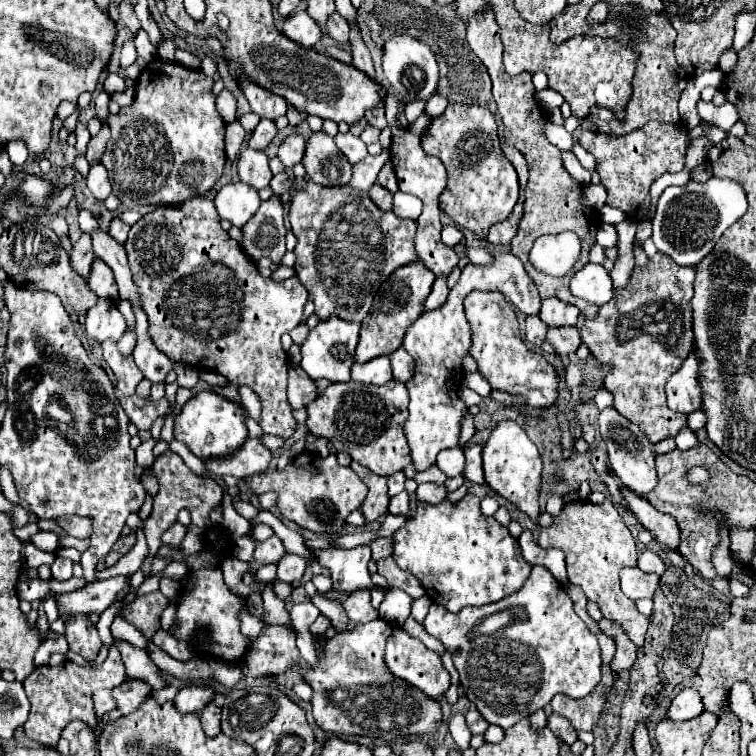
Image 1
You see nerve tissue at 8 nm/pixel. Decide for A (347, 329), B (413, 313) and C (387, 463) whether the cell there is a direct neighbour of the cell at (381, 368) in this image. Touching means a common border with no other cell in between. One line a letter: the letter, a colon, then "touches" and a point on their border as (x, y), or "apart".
A: touches (351, 369)
B: touches (372, 358)
C: touches (376, 384)

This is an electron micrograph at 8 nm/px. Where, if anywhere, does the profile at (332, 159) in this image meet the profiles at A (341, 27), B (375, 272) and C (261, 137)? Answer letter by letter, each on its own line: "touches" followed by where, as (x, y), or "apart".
A: apart
B: touches (326, 186)
C: apart

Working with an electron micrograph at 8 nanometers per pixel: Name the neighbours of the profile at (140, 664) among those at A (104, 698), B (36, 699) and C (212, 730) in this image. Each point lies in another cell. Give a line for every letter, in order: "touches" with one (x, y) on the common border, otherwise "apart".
A: apart
B: touches (121, 659)
C: apart

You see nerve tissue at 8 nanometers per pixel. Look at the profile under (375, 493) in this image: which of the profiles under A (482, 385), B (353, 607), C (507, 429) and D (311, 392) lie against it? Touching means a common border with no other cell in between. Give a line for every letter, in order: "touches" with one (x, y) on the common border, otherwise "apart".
A: apart
B: apart
C: apart
D: apart

